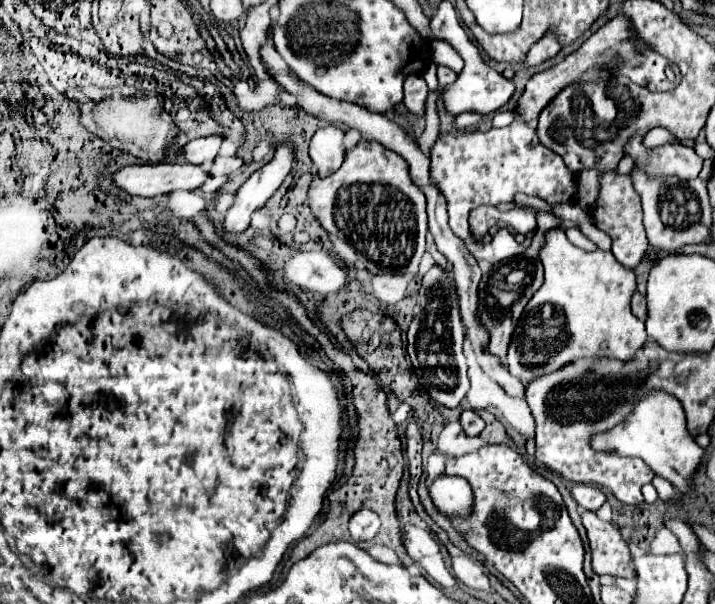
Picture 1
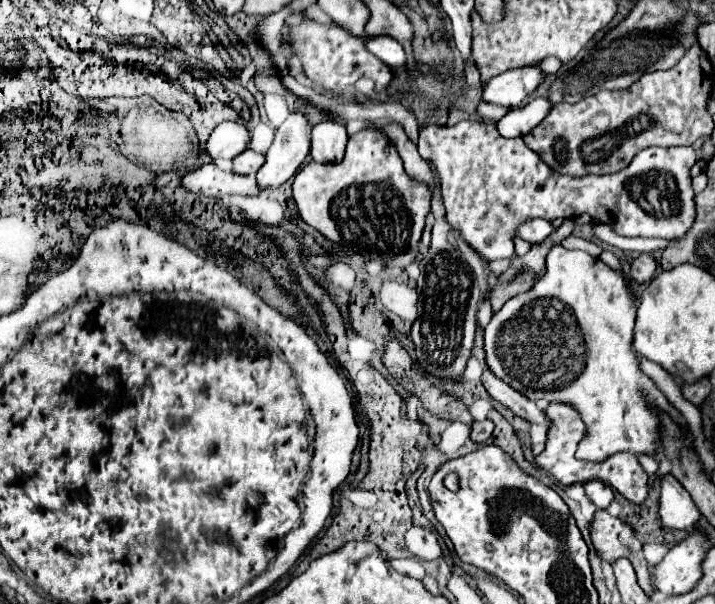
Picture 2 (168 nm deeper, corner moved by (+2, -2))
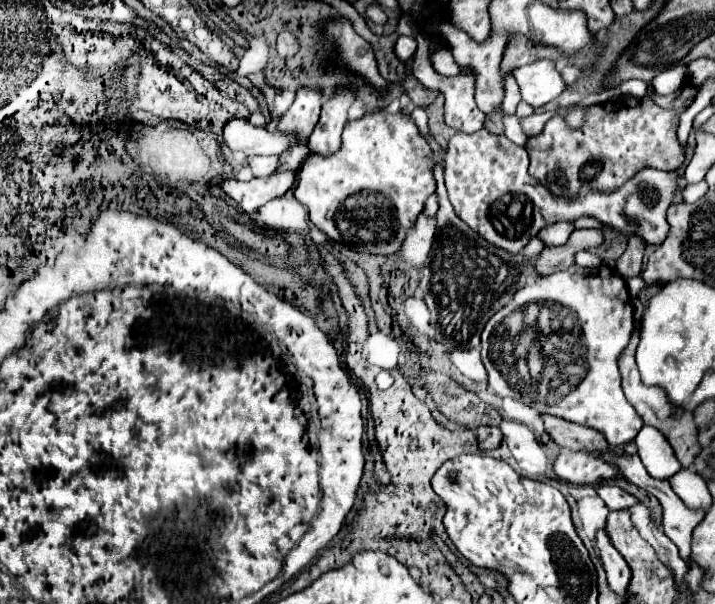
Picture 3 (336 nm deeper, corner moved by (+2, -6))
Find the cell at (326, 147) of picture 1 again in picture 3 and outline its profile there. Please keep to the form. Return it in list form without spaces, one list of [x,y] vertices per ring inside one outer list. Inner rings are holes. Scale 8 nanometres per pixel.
[[[349,86],[337,88],[337,92],[321,106],[319,122],[309,136],[309,150],[315,154],[335,154],[341,146],[341,132],[347,122],[347,110],[355,100],[355,92]]]

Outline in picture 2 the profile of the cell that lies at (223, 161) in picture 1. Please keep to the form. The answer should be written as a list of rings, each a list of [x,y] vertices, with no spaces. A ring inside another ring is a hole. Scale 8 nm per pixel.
[[[245,150],[233,159],[233,172],[237,174],[256,173],[264,164],[265,157],[255,151]]]

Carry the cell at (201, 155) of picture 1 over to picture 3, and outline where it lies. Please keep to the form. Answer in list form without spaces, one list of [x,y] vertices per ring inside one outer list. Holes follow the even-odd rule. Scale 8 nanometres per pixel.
[[[231,118],[223,130],[223,138],[233,152],[243,152],[247,156],[279,156],[293,148],[293,144],[299,144],[297,134],[253,126],[247,118]]]

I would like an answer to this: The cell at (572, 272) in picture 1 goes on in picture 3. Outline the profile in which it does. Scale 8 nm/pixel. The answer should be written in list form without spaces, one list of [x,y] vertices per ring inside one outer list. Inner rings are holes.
[[[571,266],[563,272],[537,280],[537,284],[527,284],[517,290],[513,300],[491,316],[481,334],[481,356],[489,372],[491,388],[497,392],[497,396],[517,398],[541,414],[551,414],[595,428],[605,434],[609,446],[623,446],[631,442],[641,430],[643,418],[633,410],[621,390],[621,374],[617,366],[617,358],[627,346],[635,324],[625,280],[617,270],[609,270],[607,266],[601,266],[599,274],[589,268]],[[513,326],[523,328],[521,332],[513,332]],[[549,356],[553,356],[551,362]]]

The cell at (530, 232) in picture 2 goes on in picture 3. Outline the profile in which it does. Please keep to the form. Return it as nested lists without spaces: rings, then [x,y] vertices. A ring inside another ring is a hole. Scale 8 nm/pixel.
[[[555,222],[551,226],[545,226],[539,236],[545,242],[545,246],[561,246],[569,240],[569,234],[575,230],[571,222]]]

